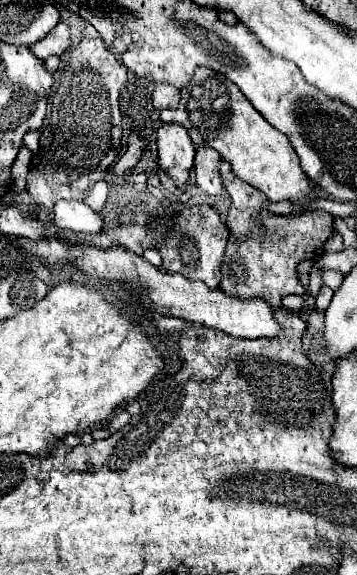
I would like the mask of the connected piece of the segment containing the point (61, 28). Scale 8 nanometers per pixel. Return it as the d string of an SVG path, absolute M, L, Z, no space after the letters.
M60 22L42 42L36 42L30 50L38 56L38 58L42 58L42 60L46 60L48 56L54 56L54 54L64 54L68 48L70 48L70 44L72 44L72 38L70 38L70 30L68 30L68 24L66 22Z

